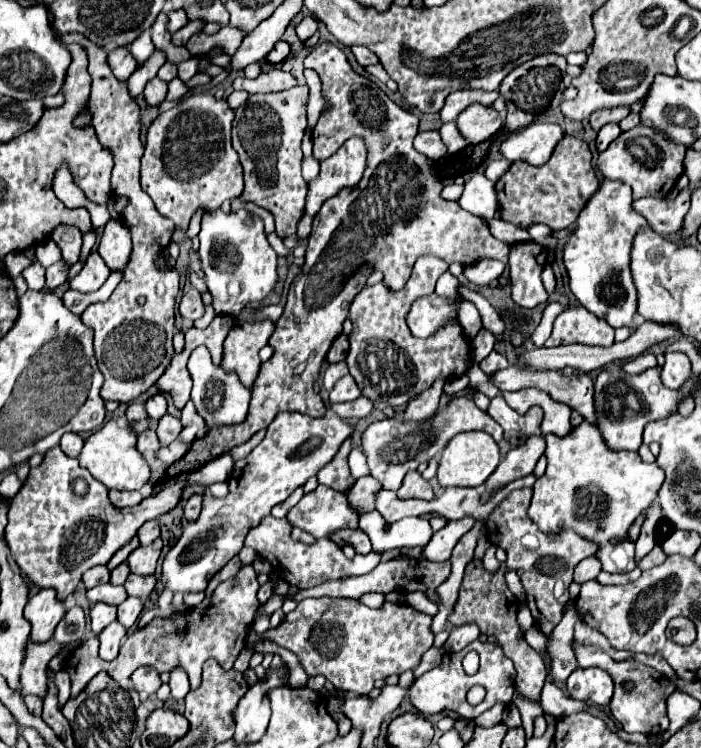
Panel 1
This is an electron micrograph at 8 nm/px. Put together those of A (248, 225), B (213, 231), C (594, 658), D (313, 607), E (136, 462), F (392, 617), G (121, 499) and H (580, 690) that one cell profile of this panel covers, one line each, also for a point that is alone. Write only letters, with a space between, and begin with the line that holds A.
A B
C
D F
E
G
H

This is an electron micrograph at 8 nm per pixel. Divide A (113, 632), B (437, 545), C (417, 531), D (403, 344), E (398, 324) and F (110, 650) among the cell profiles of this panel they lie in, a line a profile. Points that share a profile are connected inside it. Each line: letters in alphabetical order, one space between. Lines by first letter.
A F
B
C
D E

